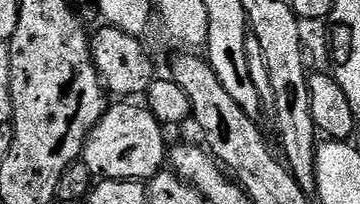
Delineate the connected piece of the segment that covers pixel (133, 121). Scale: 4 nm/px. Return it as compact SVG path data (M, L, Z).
M118 101L115 105L107 106L106 112L100 117L100 121L88 133L86 143L82 146L80 161L90 171L91 176L98 179L136 179L149 181L153 175L157 175L168 163L168 142L162 134L164 128L145 106L133 107L133 102Z

